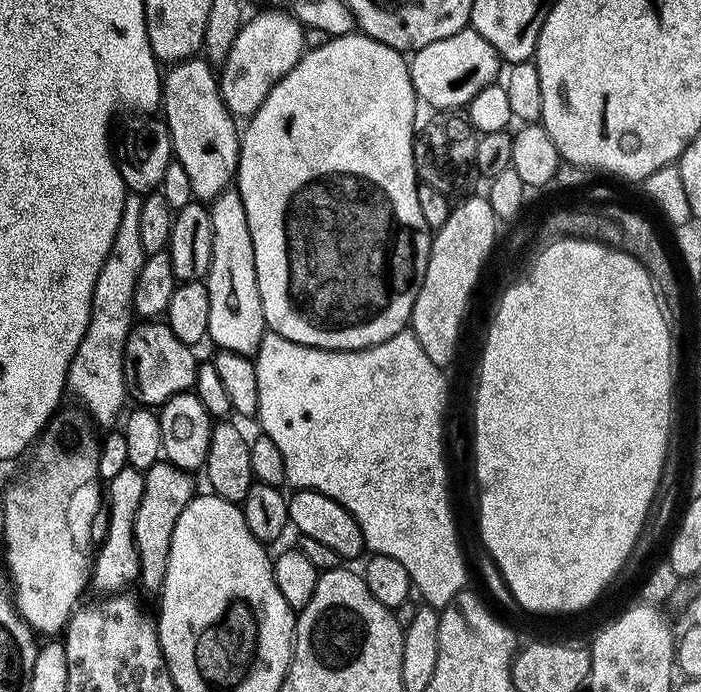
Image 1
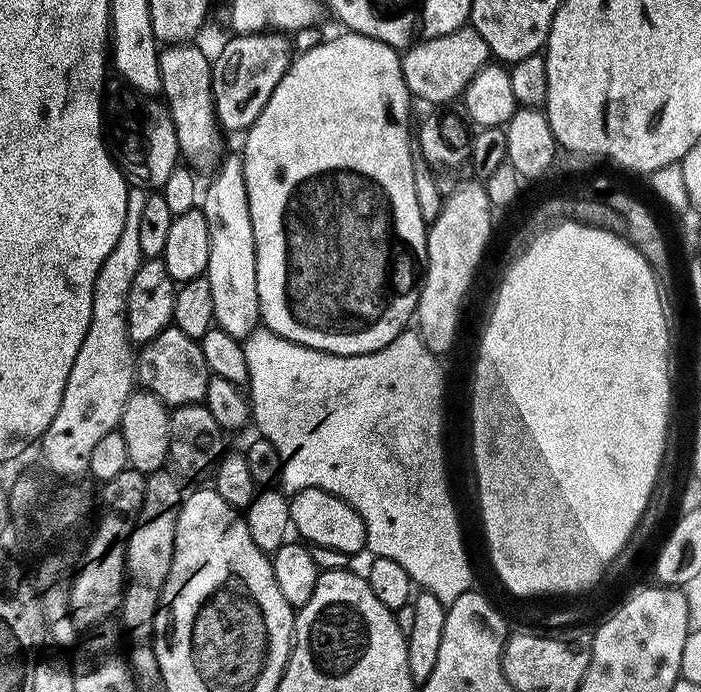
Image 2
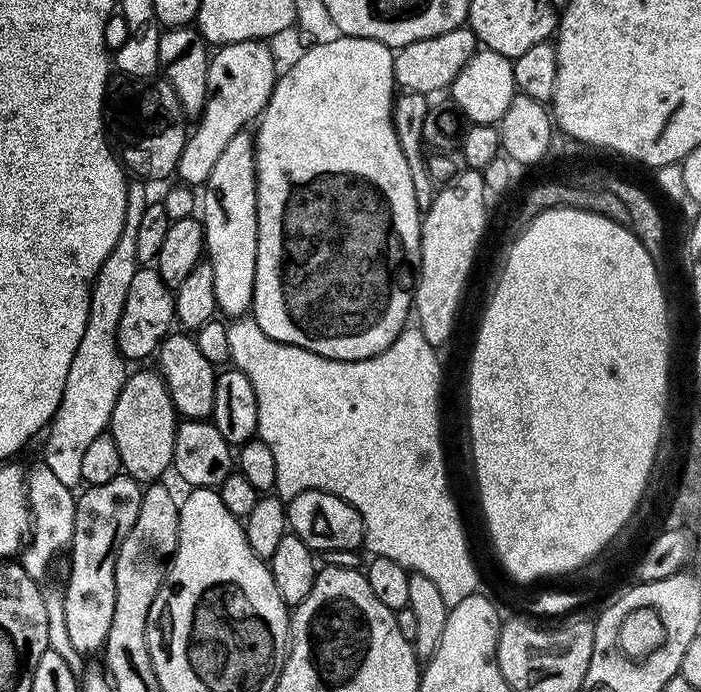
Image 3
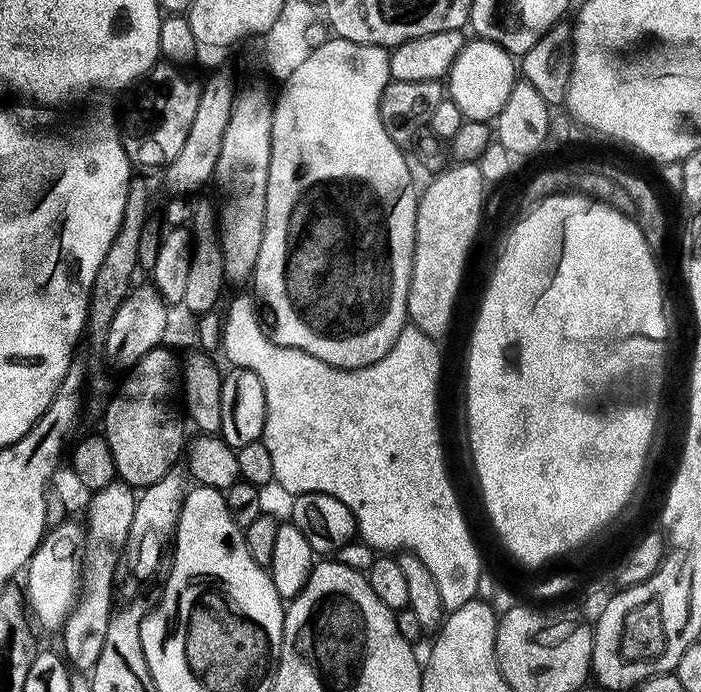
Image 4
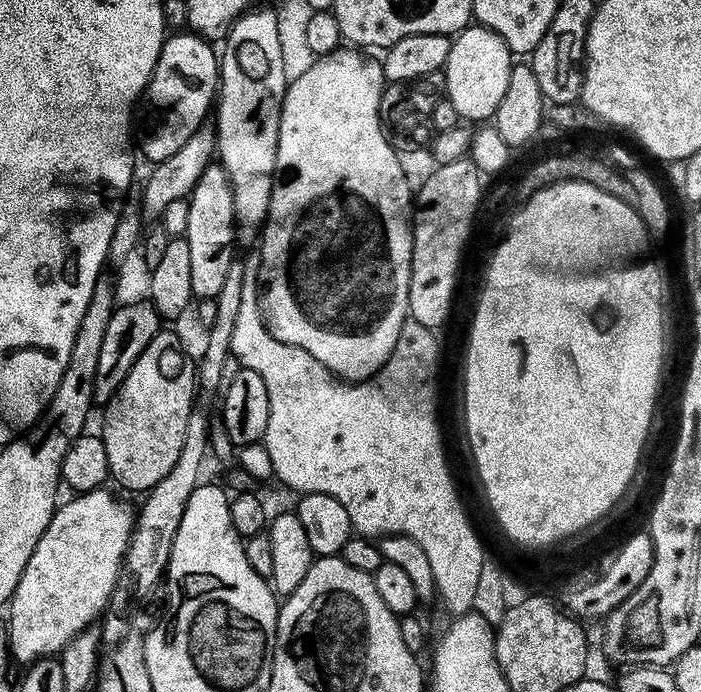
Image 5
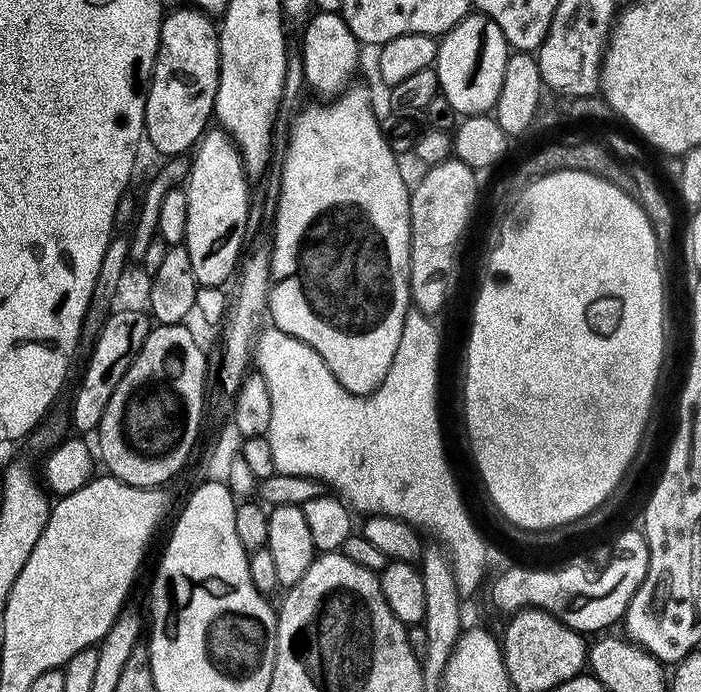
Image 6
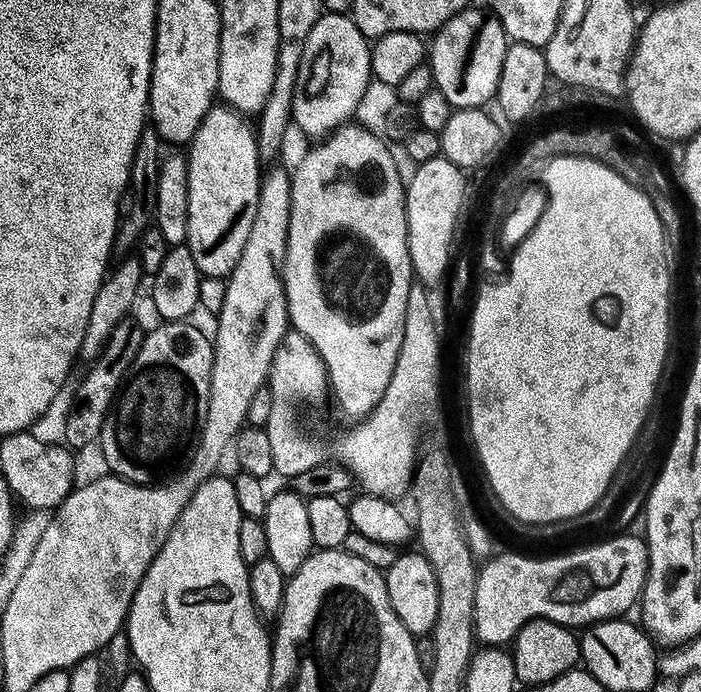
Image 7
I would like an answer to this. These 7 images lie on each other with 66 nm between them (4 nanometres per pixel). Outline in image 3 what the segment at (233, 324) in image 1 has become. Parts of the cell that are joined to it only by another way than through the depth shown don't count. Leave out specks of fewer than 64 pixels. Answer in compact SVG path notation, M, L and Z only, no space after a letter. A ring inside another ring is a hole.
M251 131L234 134L202 185L202 223L207 263L214 270L216 307L225 317L240 318L252 307L258 258L256 146Z

